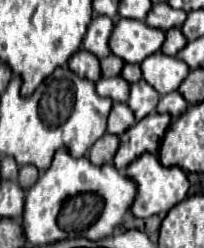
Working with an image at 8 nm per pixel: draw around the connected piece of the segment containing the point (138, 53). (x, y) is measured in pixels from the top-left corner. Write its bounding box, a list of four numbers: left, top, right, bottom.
[109,19,165,63]

